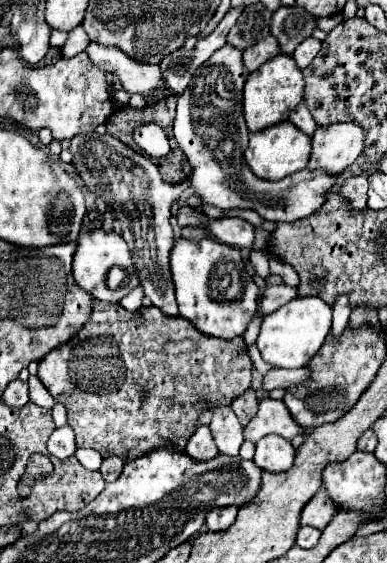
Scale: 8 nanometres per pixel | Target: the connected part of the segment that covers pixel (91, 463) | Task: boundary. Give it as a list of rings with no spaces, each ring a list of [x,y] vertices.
[[[79,448],[79,450],[75,452],[75,456],[77,456],[77,460],[79,460],[85,468],[89,468],[89,470],[99,470],[99,466],[101,466],[101,462],[103,462],[103,458],[101,458],[101,454],[99,454],[97,450]]]

